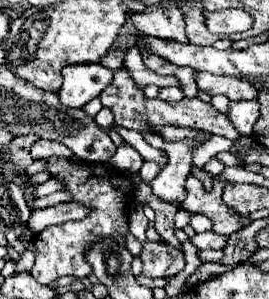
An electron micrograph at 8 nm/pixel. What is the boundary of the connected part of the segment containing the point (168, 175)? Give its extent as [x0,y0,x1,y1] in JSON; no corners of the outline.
[141,132,199,210]

